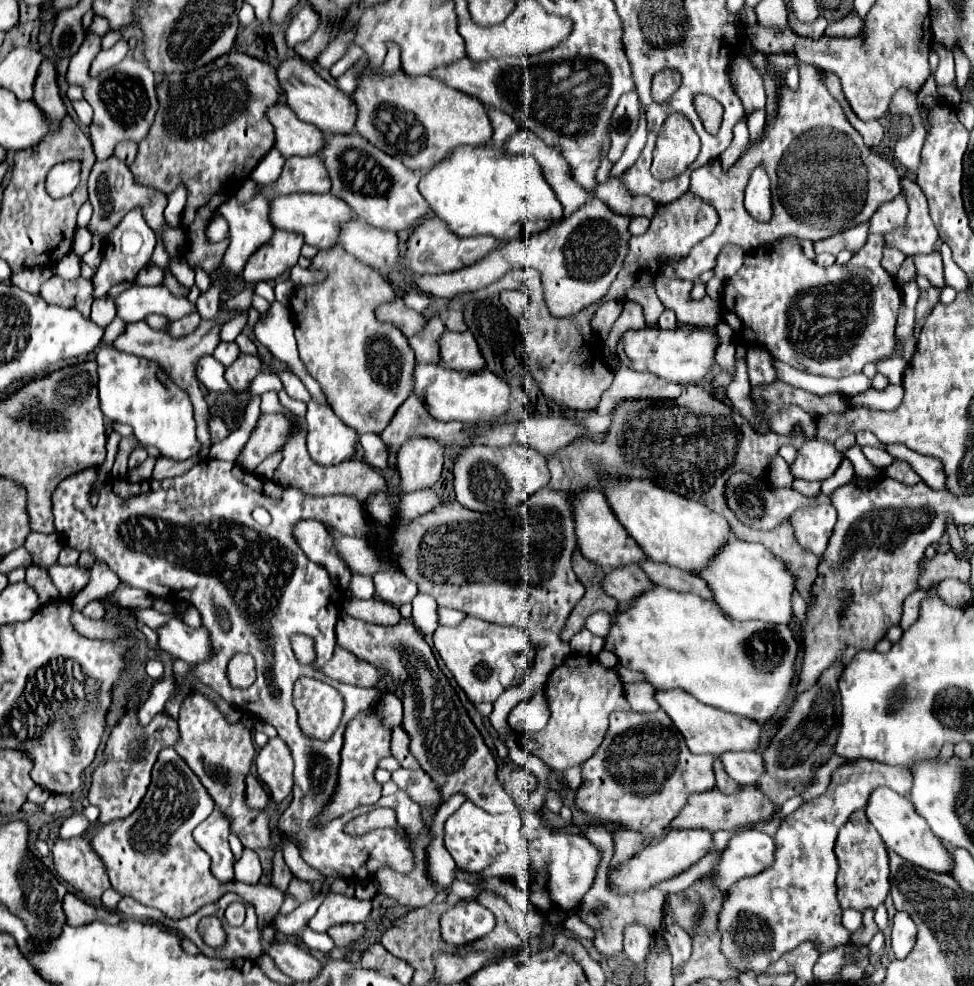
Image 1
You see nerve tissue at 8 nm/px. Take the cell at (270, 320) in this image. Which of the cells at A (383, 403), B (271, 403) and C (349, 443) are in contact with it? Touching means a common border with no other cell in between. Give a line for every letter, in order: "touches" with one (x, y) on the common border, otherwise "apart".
A: touches (302, 360)
B: apart
C: touches (319, 403)

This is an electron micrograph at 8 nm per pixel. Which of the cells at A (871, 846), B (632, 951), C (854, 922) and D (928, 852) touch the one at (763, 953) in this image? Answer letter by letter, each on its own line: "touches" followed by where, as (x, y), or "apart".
A: touches (837, 859)
B: apart
C: touches (842, 922)
D: touches (886, 787)

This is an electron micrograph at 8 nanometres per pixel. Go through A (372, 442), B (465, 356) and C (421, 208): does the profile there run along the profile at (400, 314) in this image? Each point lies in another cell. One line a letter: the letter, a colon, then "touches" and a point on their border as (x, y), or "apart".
A: apart
B: apart
C: apart

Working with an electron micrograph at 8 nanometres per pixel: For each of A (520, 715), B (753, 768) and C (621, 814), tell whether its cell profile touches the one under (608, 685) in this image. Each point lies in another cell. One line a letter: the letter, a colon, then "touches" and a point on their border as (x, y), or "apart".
A: touches (549, 714)
B: apart
C: touches (605, 733)

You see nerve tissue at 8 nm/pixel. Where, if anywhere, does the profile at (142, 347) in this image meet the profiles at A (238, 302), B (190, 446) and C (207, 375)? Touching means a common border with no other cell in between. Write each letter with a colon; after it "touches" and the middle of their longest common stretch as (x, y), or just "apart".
A: touches (231, 310)
B: touches (176, 385)
C: touches (195, 368)

